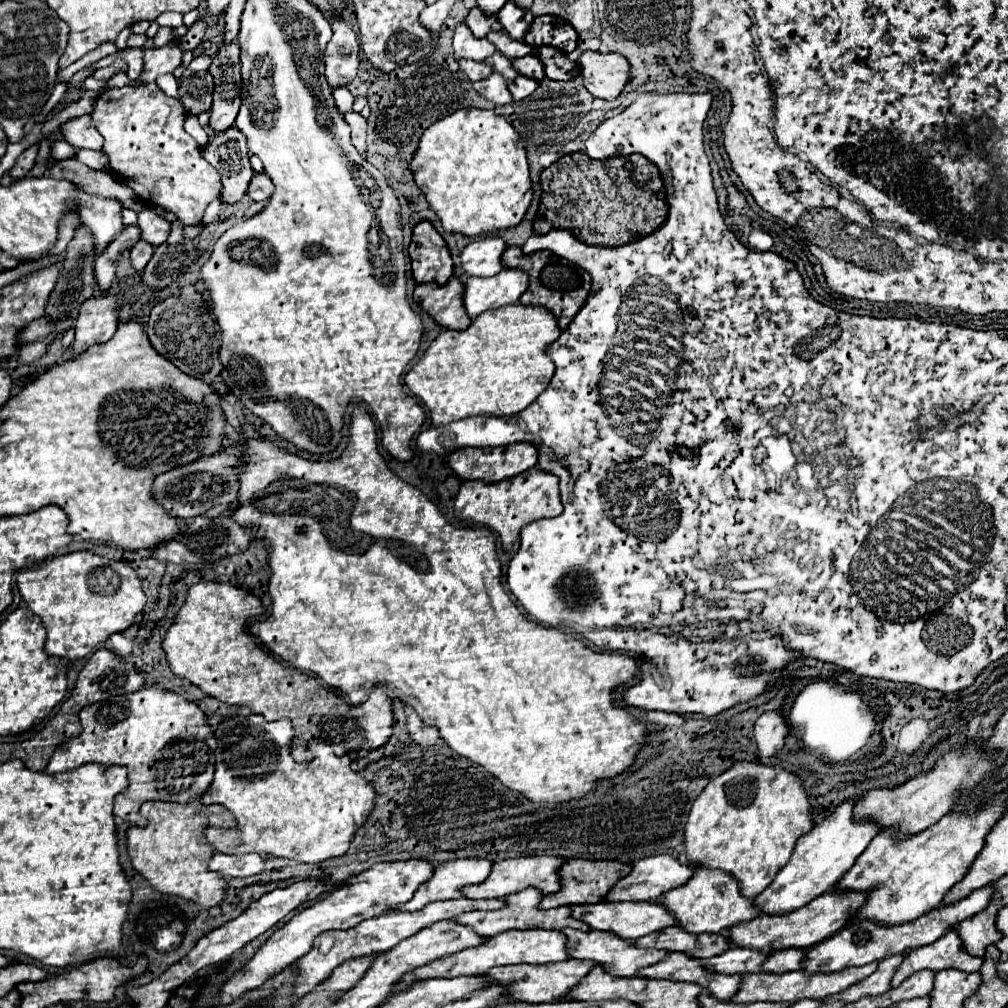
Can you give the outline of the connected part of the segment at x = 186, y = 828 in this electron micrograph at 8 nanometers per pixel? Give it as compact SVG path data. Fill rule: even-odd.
M194 800L192 804L176 802L146 802L140 810L148 818L148 826L132 826L128 830L128 854L134 868L158 890L164 894L176 894L184 900L192 900L204 908L218 906L226 898L226 880L218 872L204 870L208 860L214 856L214 846L208 844L204 830L208 826L216 828L234 828L234 816L218 804L204 806Z

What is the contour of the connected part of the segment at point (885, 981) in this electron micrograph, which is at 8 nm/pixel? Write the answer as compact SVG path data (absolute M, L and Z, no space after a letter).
M886 958L886 962L880 962L876 972L870 974L868 978L860 980L858 984L846 988L844 992L840 994L834 994L830 998L826 998L824 1002L836 1002L836 1000L844 1000L846 1004L850 1002L856 1002L864 996L880 996L884 992L890 990L890 978L894 976L894 970L900 966L902 958Z

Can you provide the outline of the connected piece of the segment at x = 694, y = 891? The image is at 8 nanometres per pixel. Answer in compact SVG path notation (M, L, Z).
M694 868L694 874L690 876L690 880L684 886L678 886L662 896L658 896L654 900L656 904L662 904L664 908L668 908L676 920L676 924L690 932L690 934L718 934L726 928L730 928L732 924L738 922L746 922L752 920L756 916L760 916L758 908L754 908L750 898L744 898L738 890L736 880L722 872L722 870L710 870L710 868Z

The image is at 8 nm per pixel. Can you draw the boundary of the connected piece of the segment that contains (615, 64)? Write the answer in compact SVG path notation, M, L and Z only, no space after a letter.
M584 52L580 64L584 86L602 100L616 100L630 80L630 62L620 54Z

